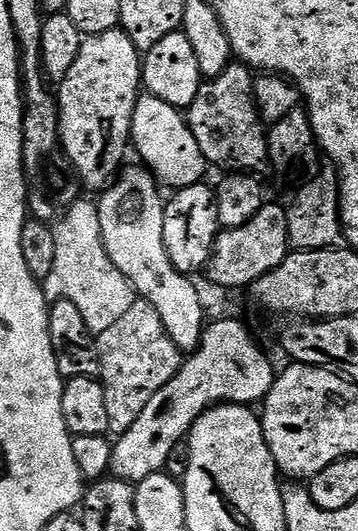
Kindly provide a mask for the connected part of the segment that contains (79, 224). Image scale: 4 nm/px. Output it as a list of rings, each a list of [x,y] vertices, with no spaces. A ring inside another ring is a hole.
[[[86,198],[77,199],[75,205],[55,225],[54,232],[57,255],[54,256],[53,271],[42,282],[44,297],[50,304],[68,300],[76,305],[92,334],[99,335],[111,328],[122,316],[125,316],[138,299],[133,286],[110,260],[110,256],[105,250],[101,236],[99,205],[93,201],[92,203],[86,201]]]

